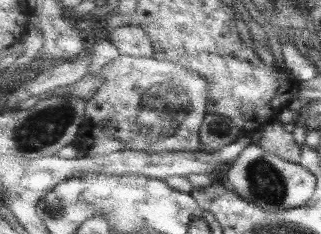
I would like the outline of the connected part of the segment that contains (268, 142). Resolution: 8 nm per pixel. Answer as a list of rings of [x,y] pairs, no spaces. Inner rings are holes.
[[[274,121],[265,129],[263,137],[259,143],[266,151],[274,152],[291,162],[298,162],[302,155],[302,147],[294,139],[294,133],[286,131],[283,123]]]

